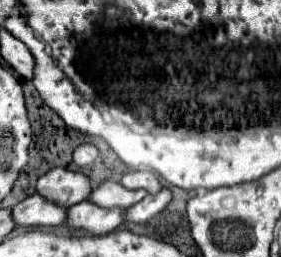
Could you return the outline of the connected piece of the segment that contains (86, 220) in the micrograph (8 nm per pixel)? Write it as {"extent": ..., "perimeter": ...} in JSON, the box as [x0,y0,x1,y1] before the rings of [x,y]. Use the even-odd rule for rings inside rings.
{"extent":[66,199,124,235],"perimeter":[[[86,199],[68,209],[66,223],[76,229],[86,229],[94,235],[104,235],[124,223],[124,213],[124,209],[100,209],[98,205],[92,205],[92,201]]]}

